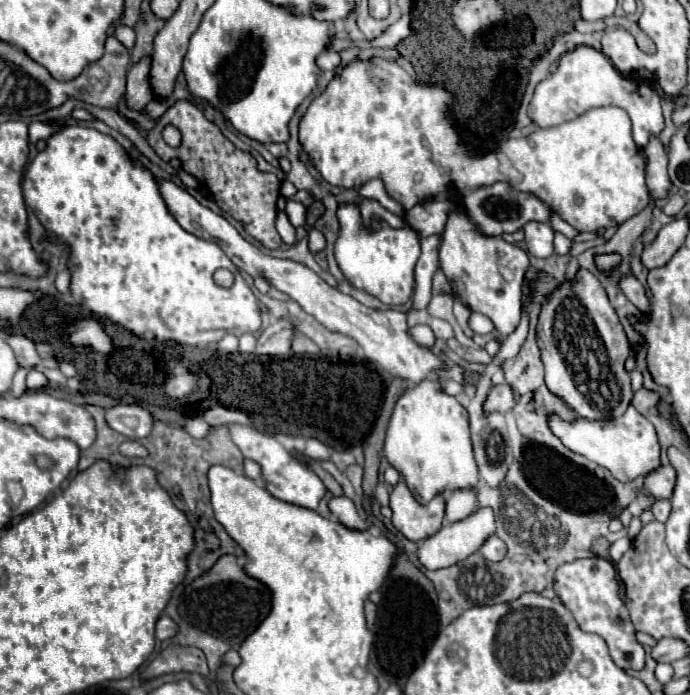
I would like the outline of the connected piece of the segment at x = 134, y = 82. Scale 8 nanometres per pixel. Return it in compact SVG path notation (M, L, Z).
M144 56L138 64L134 64L128 70L126 102L134 110L142 110L148 102L154 100L154 92L150 84L150 66L152 66L152 56Z

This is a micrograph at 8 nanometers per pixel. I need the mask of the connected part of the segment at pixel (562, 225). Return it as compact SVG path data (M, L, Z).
M552 212L552 220L548 220L548 222L550 222L550 226L552 226L556 232L562 232L562 234L564 234L566 238L570 238L570 240L578 234L576 228L572 228L568 222L564 222L564 220L562 220L558 214L554 214L554 212Z

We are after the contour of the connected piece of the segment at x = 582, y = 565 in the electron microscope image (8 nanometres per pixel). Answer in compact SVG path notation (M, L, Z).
M580 558L574 562L566 562L556 570L556 596L560 596L562 604L572 612L580 630L598 634L606 640L610 648L610 656L614 664L622 670L642 670L646 664L646 652L636 638L636 628L628 616L624 600L620 598L620 582L616 568L606 558Z

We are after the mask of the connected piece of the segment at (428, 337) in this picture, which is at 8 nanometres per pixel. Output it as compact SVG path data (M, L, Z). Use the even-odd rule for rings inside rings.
M414 326L408 330L408 334L418 342L418 344L426 344L426 346L432 346L434 344L434 334L428 326Z

